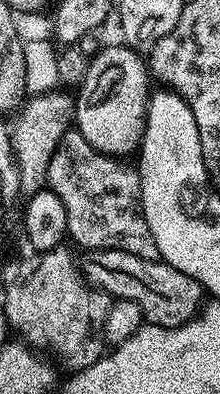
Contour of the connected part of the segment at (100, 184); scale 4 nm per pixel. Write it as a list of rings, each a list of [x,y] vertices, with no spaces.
[[[71,128],[59,140],[49,165],[48,189],[63,200],[67,211],[67,235],[90,250],[122,250],[143,260],[161,257],[159,244],[147,228],[141,207],[141,181],[136,169],[128,161],[99,152]]]

